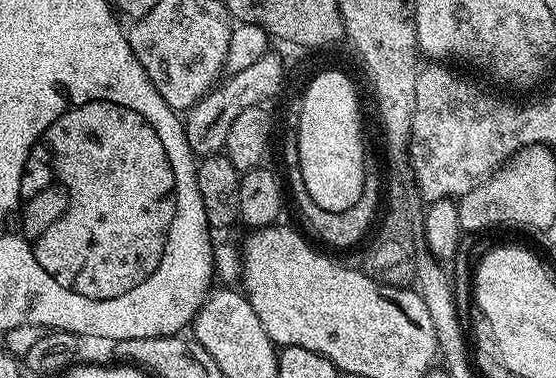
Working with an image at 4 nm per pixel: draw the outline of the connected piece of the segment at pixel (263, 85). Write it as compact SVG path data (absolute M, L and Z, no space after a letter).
M274 51L266 52L262 58L252 64L252 67L247 67L239 73L229 74L209 93L205 93L191 109L185 110L186 142L190 150L199 158L213 157L225 150L228 131L232 123L236 123L236 115L240 115L240 111L261 106L266 103L262 101L283 92L278 81L278 68L284 64L284 61L274 53Z

